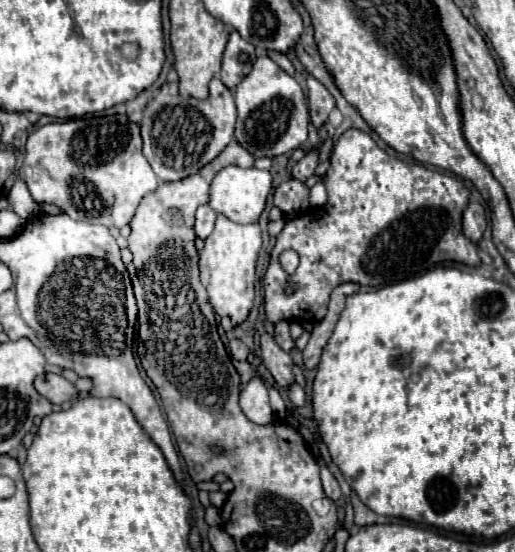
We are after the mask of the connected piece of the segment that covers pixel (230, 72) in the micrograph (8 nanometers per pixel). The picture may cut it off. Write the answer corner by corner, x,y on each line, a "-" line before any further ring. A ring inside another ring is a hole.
233,30
229,34
229,40
223,52
221,82
233,90
249,74
253,62
255,62
255,48

